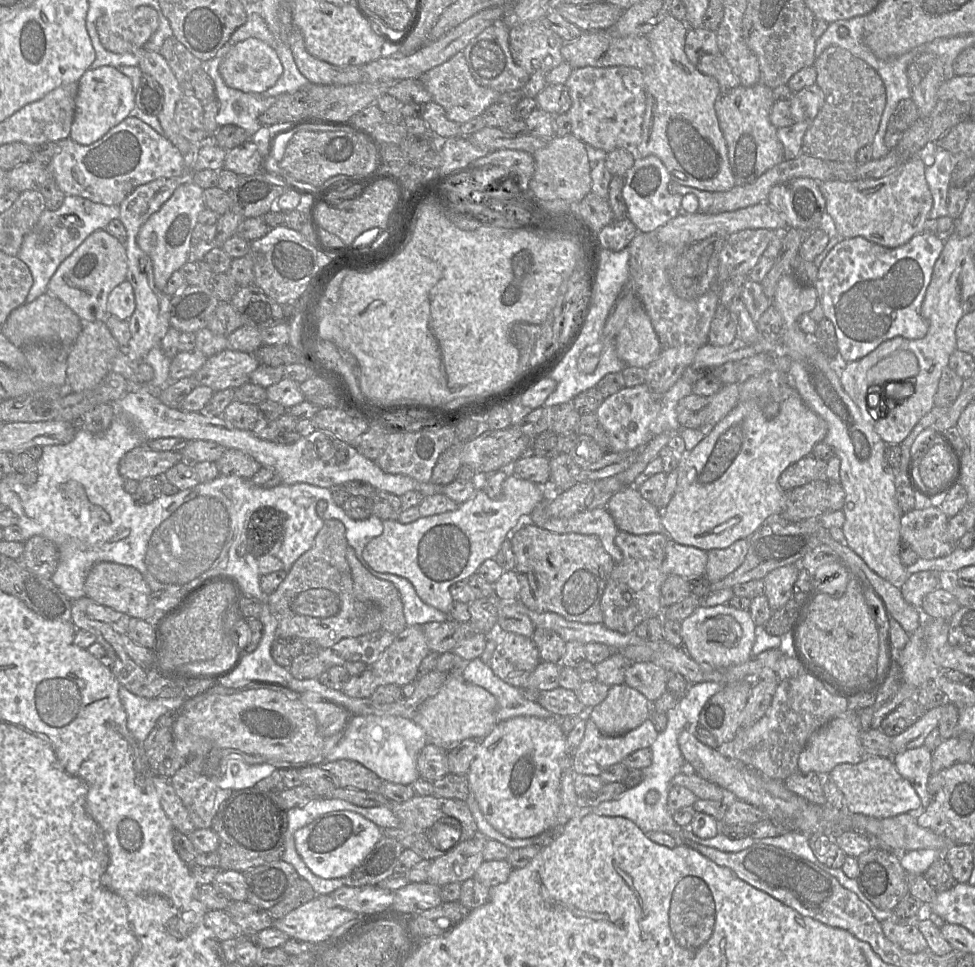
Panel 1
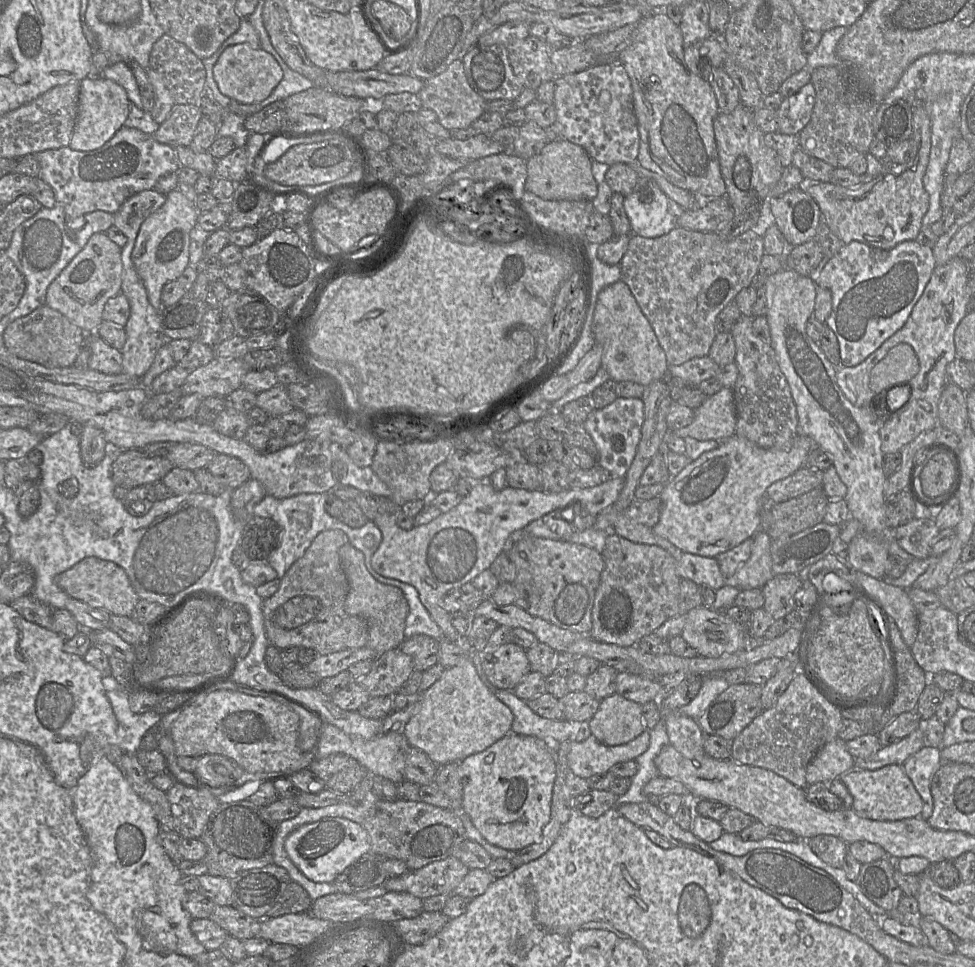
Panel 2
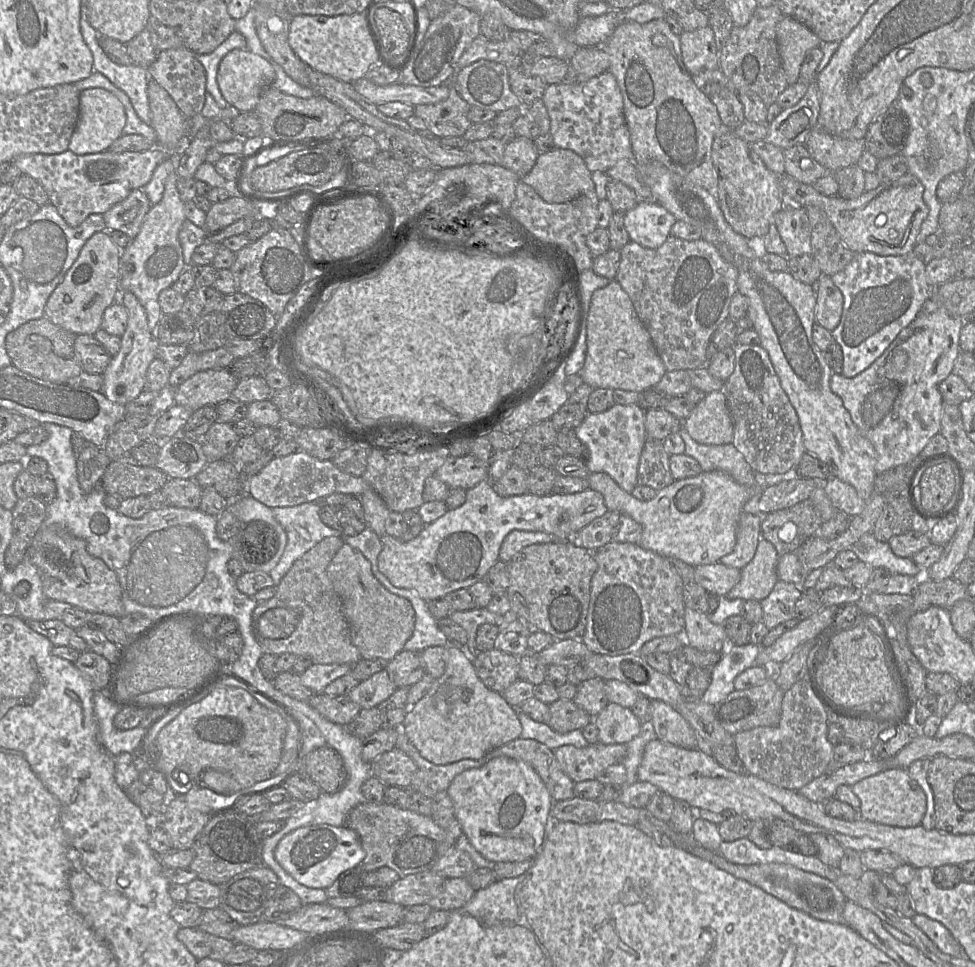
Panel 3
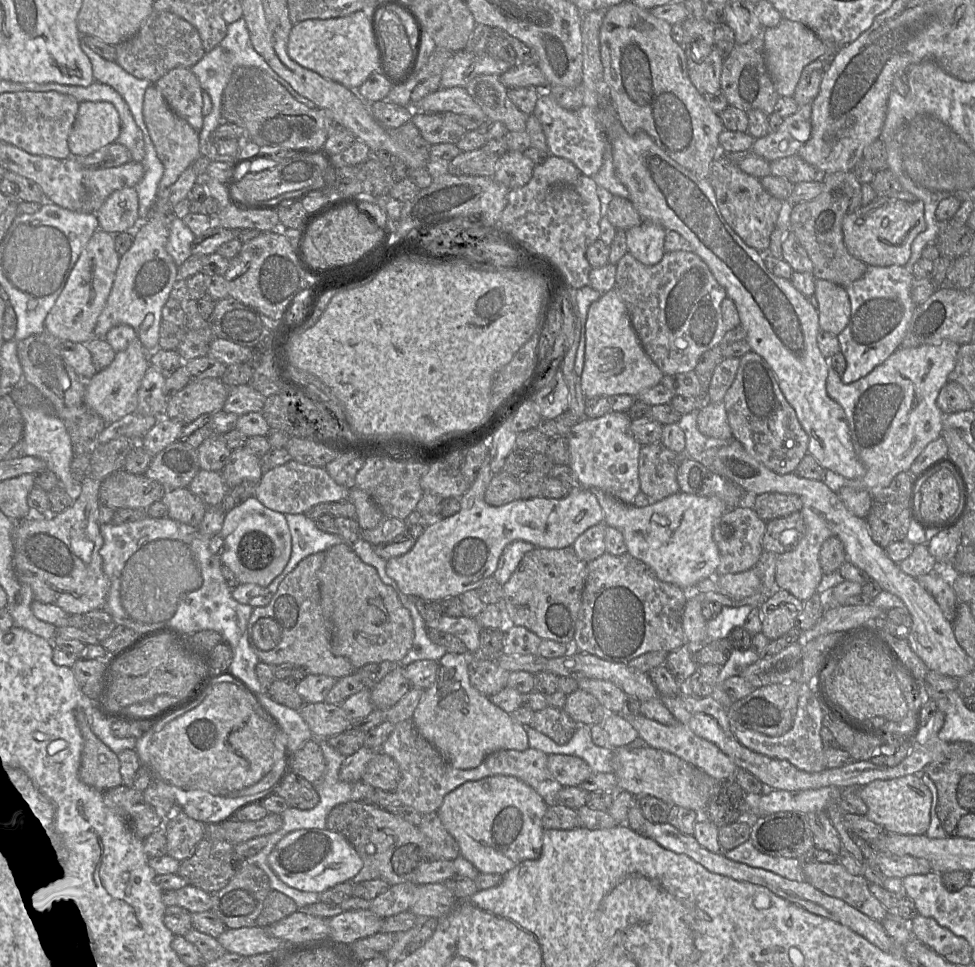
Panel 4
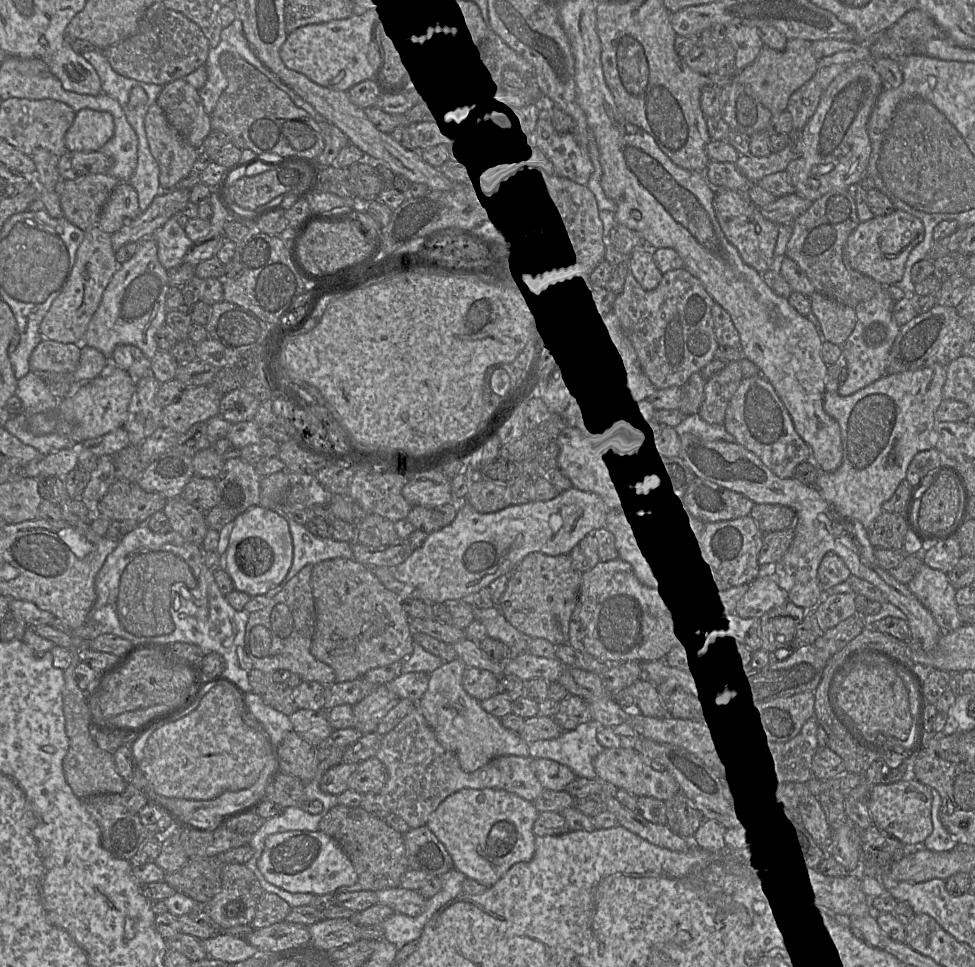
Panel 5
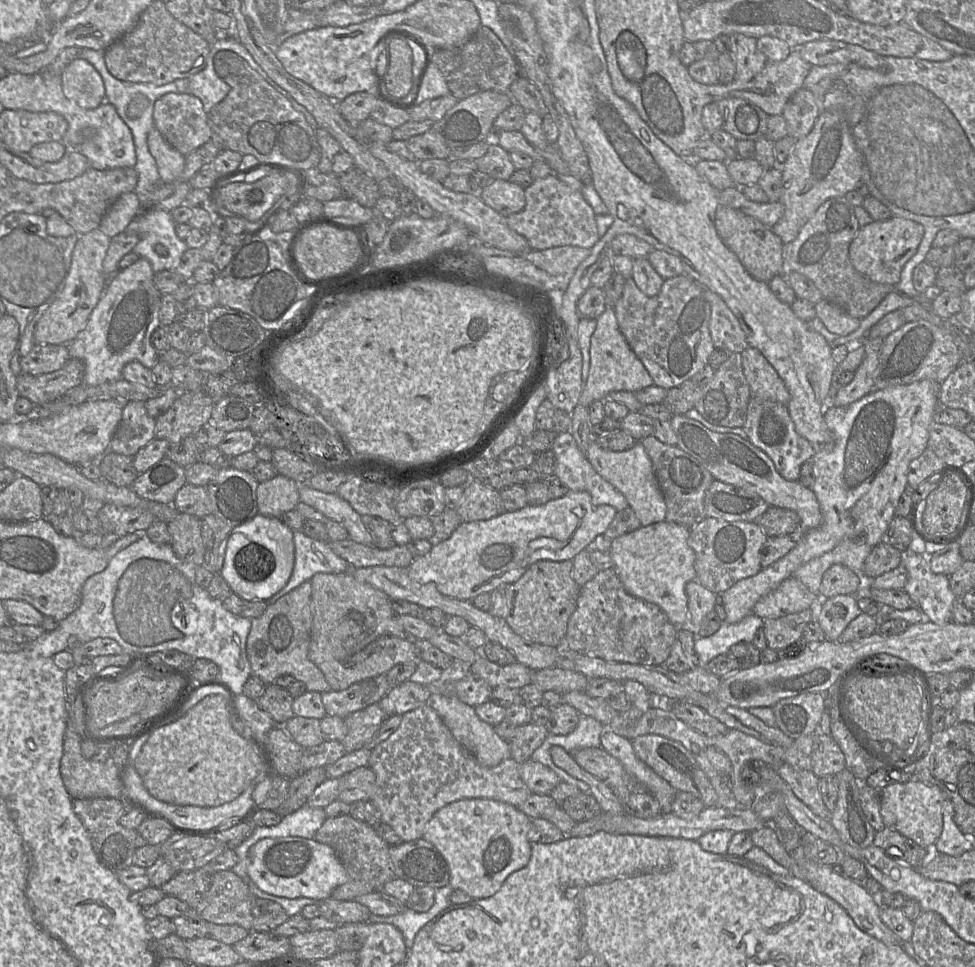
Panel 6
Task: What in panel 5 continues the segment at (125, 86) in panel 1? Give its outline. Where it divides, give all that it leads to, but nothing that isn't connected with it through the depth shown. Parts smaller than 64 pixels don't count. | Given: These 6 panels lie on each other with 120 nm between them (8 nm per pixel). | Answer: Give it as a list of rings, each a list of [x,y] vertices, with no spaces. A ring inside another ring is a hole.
[[[81,109],[75,113],[72,125],[65,135],[67,151],[91,152],[100,148],[114,134],[114,120],[110,113]]]

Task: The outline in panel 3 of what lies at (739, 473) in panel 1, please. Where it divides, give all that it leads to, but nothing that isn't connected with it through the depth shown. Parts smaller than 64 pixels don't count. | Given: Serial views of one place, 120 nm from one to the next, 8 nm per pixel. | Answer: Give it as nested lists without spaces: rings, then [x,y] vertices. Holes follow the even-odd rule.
[[[703,471],[696,477],[691,478],[685,478],[681,480],[675,480],[671,485],[665,487],[664,489],[660,490],[657,495],[649,500],[649,501],[640,501],[633,497],[630,493],[627,493],[624,491],[608,474],[603,472],[597,472],[597,473],[589,473],[586,477],[589,483],[589,488],[595,491],[600,492],[605,501],[605,505],[608,509],[608,511],[617,511],[621,514],[625,514],[629,517],[631,517],[633,520],[638,522],[642,528],[642,536],[640,541],[638,542],[638,545],[646,550],[650,550],[652,552],[657,553],[660,556],[663,556],[667,559],[679,559],[687,564],[689,564],[692,567],[697,567],[700,565],[708,565],[717,563],[720,561],[720,559],[730,554],[736,545],[736,529],[738,526],[738,522],[740,519],[740,516],[743,512],[744,504],[748,501],[748,499],[752,496],[753,490],[745,485],[742,485],[735,481],[731,476],[727,475],[726,473],[723,473],[721,471],[710,471],[705,472]]]

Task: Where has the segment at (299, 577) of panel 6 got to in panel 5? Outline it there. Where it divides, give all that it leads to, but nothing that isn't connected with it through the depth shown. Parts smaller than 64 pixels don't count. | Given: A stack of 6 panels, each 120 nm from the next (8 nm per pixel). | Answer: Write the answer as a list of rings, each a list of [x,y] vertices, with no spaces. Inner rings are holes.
[[[287,517],[287,521],[293,541],[293,562],[285,579],[265,594],[270,599],[307,564],[315,565],[334,558],[353,559],[351,543],[317,537],[291,517]]]

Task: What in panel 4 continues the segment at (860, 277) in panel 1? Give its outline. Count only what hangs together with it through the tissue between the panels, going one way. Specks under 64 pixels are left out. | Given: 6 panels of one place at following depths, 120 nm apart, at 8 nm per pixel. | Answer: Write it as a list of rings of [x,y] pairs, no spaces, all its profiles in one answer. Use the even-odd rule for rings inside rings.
[[[868,266],[860,279],[845,288],[851,304],[851,316],[845,329],[837,335],[846,360],[846,370],[841,377],[844,384],[865,377],[900,347],[916,309],[911,298],[913,281],[913,273],[904,266]]]

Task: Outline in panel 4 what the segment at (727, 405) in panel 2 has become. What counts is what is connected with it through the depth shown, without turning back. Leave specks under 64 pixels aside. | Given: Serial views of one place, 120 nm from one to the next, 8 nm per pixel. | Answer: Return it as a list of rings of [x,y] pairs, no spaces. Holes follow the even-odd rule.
[[[705,402],[698,409],[697,425],[699,431],[711,438],[730,439],[730,428],[724,402]]]

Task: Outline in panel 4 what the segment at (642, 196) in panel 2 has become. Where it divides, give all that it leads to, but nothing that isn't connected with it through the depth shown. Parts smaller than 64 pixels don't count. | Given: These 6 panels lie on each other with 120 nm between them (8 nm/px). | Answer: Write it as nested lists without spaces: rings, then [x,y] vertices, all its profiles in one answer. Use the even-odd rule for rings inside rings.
[[[643,221],[626,231],[628,252],[644,265],[659,263],[665,254],[666,232],[660,225]]]

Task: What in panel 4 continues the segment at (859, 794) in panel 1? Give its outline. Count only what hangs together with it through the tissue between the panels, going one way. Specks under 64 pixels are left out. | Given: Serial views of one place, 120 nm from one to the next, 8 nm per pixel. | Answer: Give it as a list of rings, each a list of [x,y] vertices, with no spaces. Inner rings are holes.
[[[920,775],[872,781],[861,786],[860,796],[867,805],[867,818],[880,826],[884,832],[923,835],[929,828],[932,795]]]

